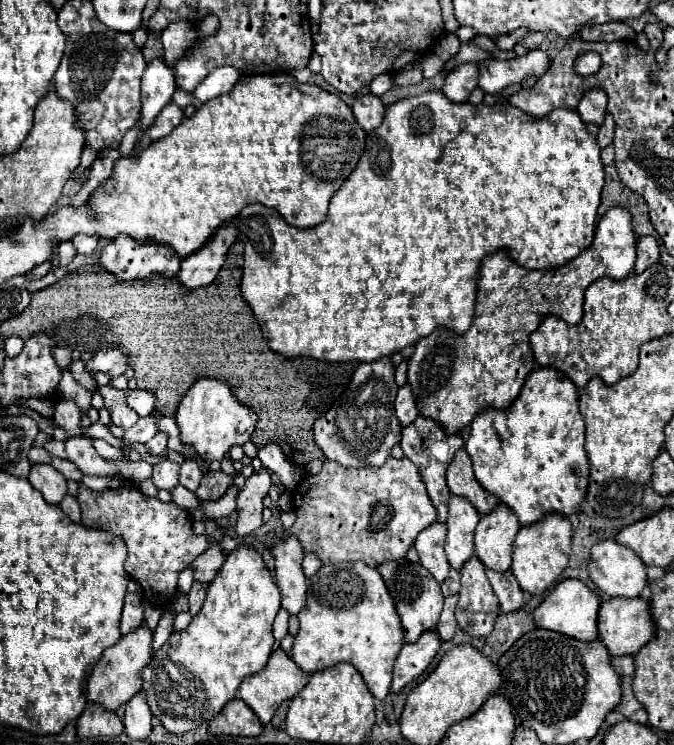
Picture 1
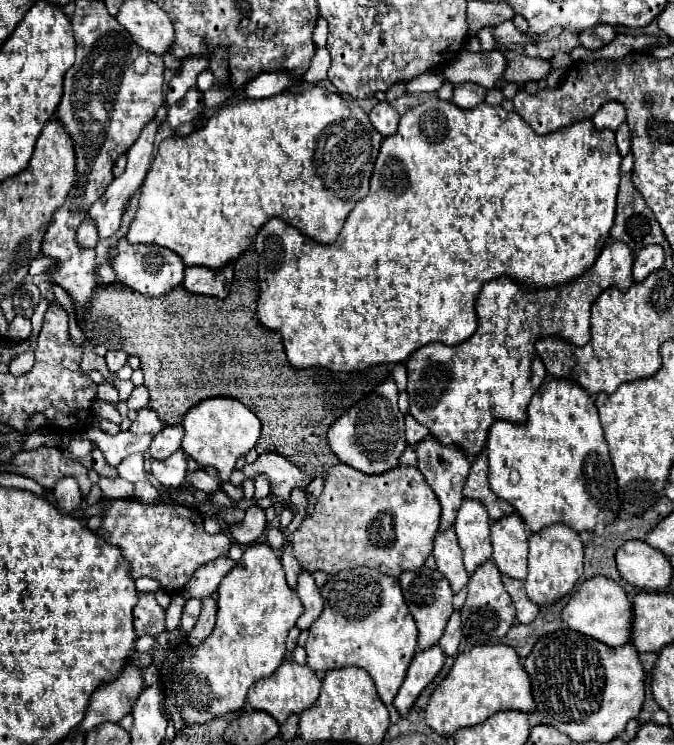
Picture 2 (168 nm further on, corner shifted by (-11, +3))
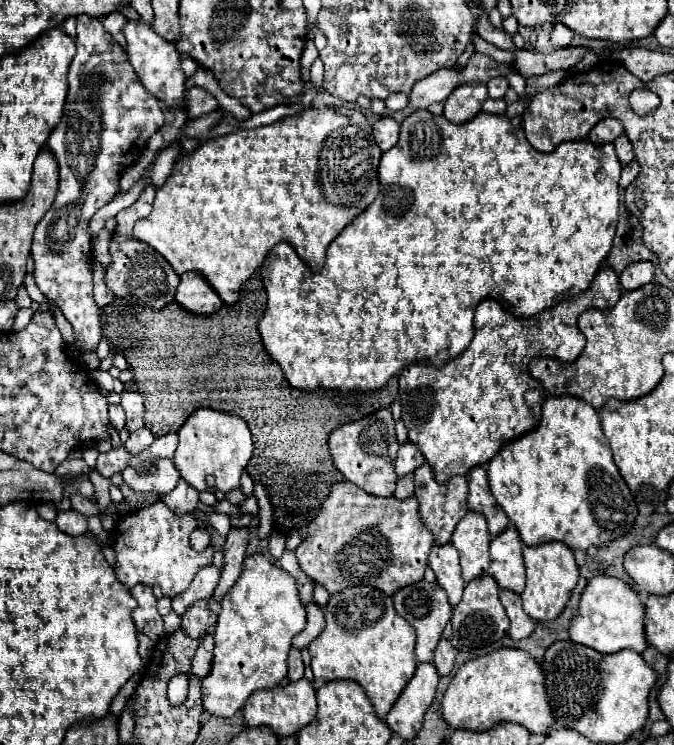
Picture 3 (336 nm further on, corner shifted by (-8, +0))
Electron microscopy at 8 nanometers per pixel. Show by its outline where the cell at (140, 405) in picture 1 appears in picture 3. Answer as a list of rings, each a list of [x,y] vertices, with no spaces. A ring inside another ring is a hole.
[[[122,393],[122,403],[126,411],[126,429],[132,433],[134,429],[140,429],[142,423],[142,413],[144,413],[144,403],[140,393]]]

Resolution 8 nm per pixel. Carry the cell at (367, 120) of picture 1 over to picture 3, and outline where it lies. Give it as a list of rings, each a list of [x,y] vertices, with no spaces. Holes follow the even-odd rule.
[[[382,117],[372,127],[374,127],[374,139],[382,151],[388,151],[398,143],[400,125],[392,117]]]

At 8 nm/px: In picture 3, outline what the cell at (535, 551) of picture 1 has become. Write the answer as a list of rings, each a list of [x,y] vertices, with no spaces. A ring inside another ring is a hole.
[[[554,541],[538,547],[524,547],[524,563],[526,563],[526,589],[520,595],[524,611],[534,621],[554,621],[568,605],[572,589],[578,583],[578,565],[574,561],[574,553],[560,541]]]

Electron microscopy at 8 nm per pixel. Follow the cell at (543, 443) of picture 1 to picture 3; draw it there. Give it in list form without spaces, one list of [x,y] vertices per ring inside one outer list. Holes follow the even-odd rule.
[[[550,397],[542,405],[540,427],[520,439],[506,443],[488,463],[488,481],[492,495],[520,533],[524,545],[536,547],[548,541],[560,541],[572,551],[604,547],[614,539],[628,535],[634,527],[638,507],[612,461],[610,447],[602,433],[600,415],[576,397]]]

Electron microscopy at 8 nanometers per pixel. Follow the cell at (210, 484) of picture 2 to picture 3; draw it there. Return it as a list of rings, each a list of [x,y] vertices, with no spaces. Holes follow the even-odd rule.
[[[180,479],[176,489],[162,495],[160,501],[166,503],[176,515],[186,515],[186,513],[192,513],[196,509],[196,505],[198,505],[198,491],[192,489],[186,481]]]

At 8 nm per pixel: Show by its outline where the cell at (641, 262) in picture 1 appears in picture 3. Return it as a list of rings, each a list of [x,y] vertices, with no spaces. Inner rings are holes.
[[[650,261],[632,263],[628,269],[622,271],[622,275],[620,275],[620,287],[624,291],[634,291],[634,289],[644,287],[646,283],[650,283],[652,277],[654,277],[654,265]]]

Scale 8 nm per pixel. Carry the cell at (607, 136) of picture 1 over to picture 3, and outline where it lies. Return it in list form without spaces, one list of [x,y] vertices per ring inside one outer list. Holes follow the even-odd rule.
[[[620,135],[620,137],[614,141],[614,147],[616,147],[618,159],[620,159],[622,165],[628,165],[628,163],[634,159],[634,151],[632,151],[630,139],[628,139],[626,135]]]

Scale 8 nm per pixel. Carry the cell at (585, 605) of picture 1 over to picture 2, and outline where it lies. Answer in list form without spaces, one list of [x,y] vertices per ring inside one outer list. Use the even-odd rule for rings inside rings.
[[[605,576],[585,580],[561,610],[561,618],[571,630],[591,636],[607,646],[621,646],[631,640],[631,602],[627,592]]]

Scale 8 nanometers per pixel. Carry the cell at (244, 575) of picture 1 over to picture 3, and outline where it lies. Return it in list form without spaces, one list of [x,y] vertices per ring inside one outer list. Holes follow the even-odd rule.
[[[256,553],[244,559],[242,573],[234,587],[224,595],[222,609],[218,615],[216,631],[214,631],[214,663],[212,671],[206,679],[202,679],[202,701],[204,709],[210,715],[218,717],[232,717],[236,711],[240,711],[246,703],[246,699],[258,691],[258,689],[272,689],[286,677],[286,659],[288,651],[292,647],[292,637],[298,635],[306,625],[306,609],[298,595],[298,585],[292,575],[288,575],[284,569],[272,565],[264,555]]]

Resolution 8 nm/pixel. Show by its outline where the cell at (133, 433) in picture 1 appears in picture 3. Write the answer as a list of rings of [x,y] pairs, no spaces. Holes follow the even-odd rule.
[[[120,445],[118,449],[110,449],[108,453],[98,455],[96,471],[98,471],[102,477],[110,479],[114,473],[120,473],[120,471],[128,465],[128,461],[130,461],[130,455],[128,455],[128,451],[124,449],[124,445]]]

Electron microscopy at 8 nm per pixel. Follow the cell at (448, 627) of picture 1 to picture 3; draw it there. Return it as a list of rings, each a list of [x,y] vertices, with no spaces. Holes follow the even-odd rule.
[[[440,639],[440,645],[436,647],[434,653],[434,667],[438,669],[438,675],[450,675],[452,667],[454,667],[454,659],[456,659],[456,649],[452,647],[452,643],[448,639]]]

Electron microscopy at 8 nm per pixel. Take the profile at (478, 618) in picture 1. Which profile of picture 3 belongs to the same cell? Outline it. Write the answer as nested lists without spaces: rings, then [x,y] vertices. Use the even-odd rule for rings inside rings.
[[[482,575],[476,581],[466,583],[462,601],[452,611],[452,639],[450,641],[458,651],[472,653],[472,655],[488,653],[488,649],[494,643],[498,643],[500,639],[508,635],[510,621],[508,621],[508,615],[504,613],[504,607],[500,605],[498,591],[500,591],[498,583],[490,575]]]

